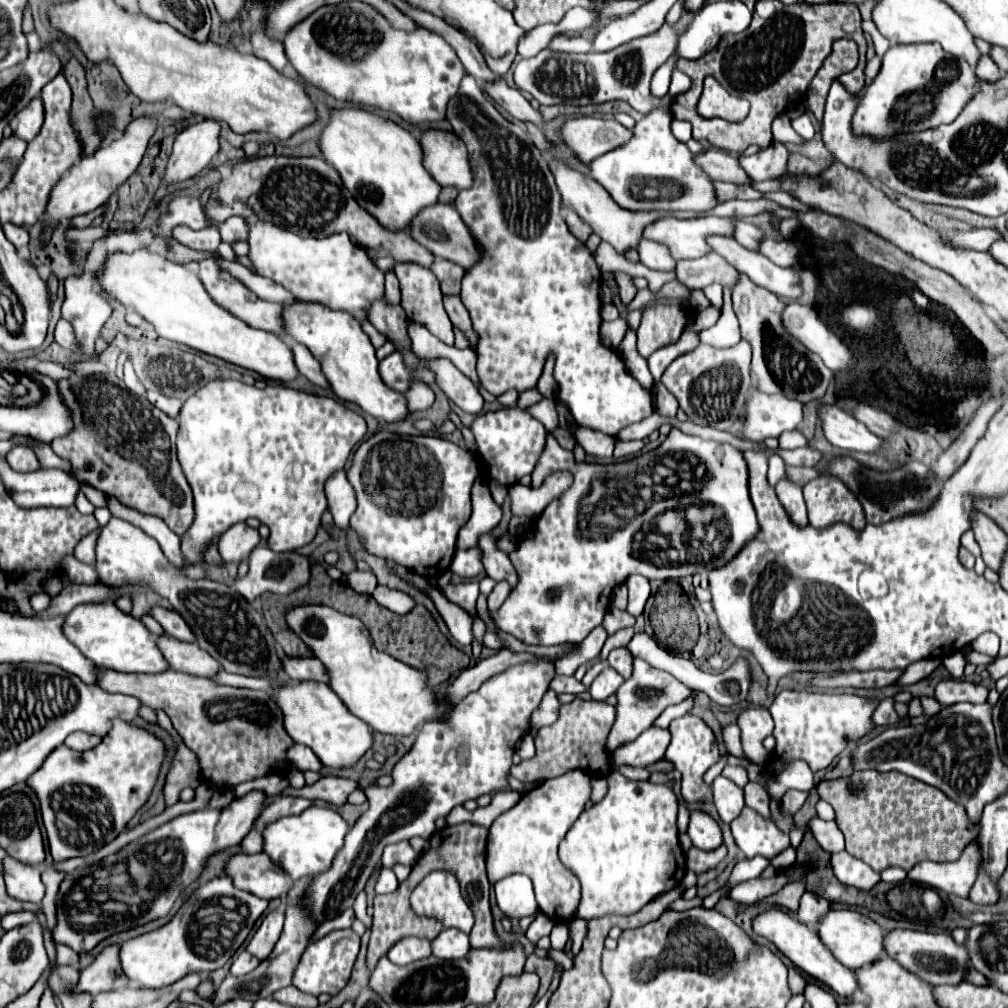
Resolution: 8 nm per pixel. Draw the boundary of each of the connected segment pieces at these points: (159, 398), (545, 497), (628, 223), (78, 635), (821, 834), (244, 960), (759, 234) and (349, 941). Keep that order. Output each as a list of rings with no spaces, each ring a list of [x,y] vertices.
[[[148,391],[148,401],[150,401],[154,407],[162,409],[162,411],[164,411],[166,415],[170,415],[170,417],[178,417],[178,413],[180,413],[180,409],[182,409],[182,403],[184,403],[184,401],[180,401],[180,399],[172,399],[172,397],[160,395],[160,393],[156,393],[156,391]]]
[[[520,483],[510,487],[510,501],[512,501],[514,515],[526,515],[530,519],[536,519],[548,505],[550,497],[552,495],[546,487],[532,489],[532,487],[524,487]]]
[[[550,157],[548,161],[550,161],[550,169],[556,177],[558,191],[562,195],[562,203],[566,207],[572,207],[580,215],[580,219],[586,221],[602,241],[608,241],[610,245],[614,245],[614,249],[618,253],[624,253],[624,249],[628,249],[628,247],[636,247],[638,239],[642,235],[642,229],[648,223],[652,223],[660,217],[666,217],[666,215],[674,215],[674,213],[632,213],[628,209],[622,209],[620,205],[614,203],[610,193],[600,183],[596,183],[590,175],[574,171],[572,167],[568,167],[564,161],[560,161],[556,157]]]
[[[114,603],[112,605],[78,605],[72,613],[66,615],[64,633],[72,643],[98,667],[120,671],[120,673],[164,673],[170,669],[164,659],[156,639],[142,625],[140,619],[134,619],[128,613],[122,613]]]
[[[814,817],[814,819],[810,819],[808,827],[812,829],[816,841],[820,843],[820,847],[822,847],[824,851],[836,853],[836,851],[842,851],[842,849],[844,849],[844,835],[834,821],[826,823],[826,821],[822,821],[820,817]]]
[[[242,951],[240,955],[234,957],[232,961],[232,967],[230,967],[230,975],[234,977],[242,977],[242,975],[248,975],[250,971],[254,971],[258,967],[258,963],[254,961],[254,957],[246,951]]]
[[[740,221],[740,225],[736,225],[736,241],[750,251],[758,251],[764,237],[764,231],[752,223]]]
[[[340,929],[340,931],[328,933],[326,937],[310,943],[306,947],[306,951],[302,953],[302,957],[294,969],[292,985],[296,989],[300,989],[302,993],[310,993],[314,997],[318,997],[320,993],[336,995],[350,979],[358,949],[360,949],[360,937],[352,929]]]

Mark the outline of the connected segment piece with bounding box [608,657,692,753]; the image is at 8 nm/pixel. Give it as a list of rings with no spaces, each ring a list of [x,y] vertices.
[[[634,657],[634,673],[628,681],[624,681],[624,685],[618,689],[616,697],[618,697],[618,705],[616,705],[616,723],[608,735],[608,753],[612,753],[614,749],[618,749],[620,745],[634,741],[642,731],[646,731],[652,721],[670,705],[682,703],[684,699],[688,699],[692,695],[692,689],[688,689],[682,681],[678,681],[674,675],[660,671],[656,667],[652,667],[648,661]]]

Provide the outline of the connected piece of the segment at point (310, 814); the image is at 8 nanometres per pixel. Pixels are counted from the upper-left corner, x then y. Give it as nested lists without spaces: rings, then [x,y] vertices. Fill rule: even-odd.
[[[308,807],[296,817],[282,817],[264,829],[264,851],[280,865],[294,881],[302,877],[314,877],[332,867],[334,857],[344,847],[344,837],[350,831],[350,825],[328,807]]]

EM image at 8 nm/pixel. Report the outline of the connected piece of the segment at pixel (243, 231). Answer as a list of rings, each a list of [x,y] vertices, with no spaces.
[[[232,217],[224,223],[218,223],[218,227],[220,227],[222,241],[230,245],[236,241],[248,241],[248,223],[244,223],[244,219],[240,217]]]

